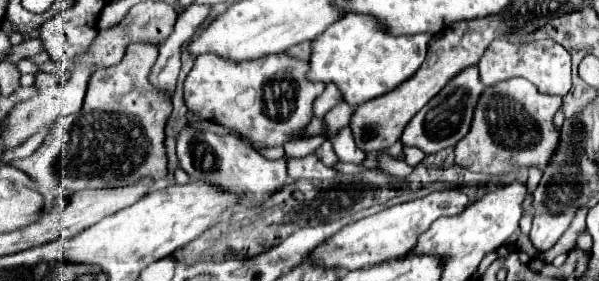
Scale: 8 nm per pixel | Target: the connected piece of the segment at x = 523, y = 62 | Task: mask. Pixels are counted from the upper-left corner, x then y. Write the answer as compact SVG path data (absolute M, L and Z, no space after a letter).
M506 38L494 40L486 48L484 56L480 58L478 72L480 72L480 82L484 86L492 86L500 80L510 80L516 76L530 80L544 94L564 96L572 86L572 82L570 82L570 54L566 48L562 48L554 40L538 40L538 42L530 42L530 44L520 44L520 46L510 44Z

